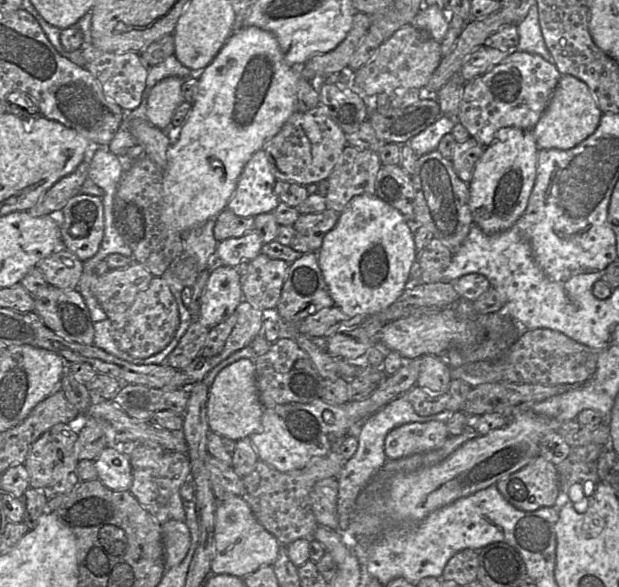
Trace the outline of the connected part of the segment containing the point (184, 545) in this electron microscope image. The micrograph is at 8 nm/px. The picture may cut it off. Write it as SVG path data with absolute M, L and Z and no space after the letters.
M169 520L161 524L161 527L167 570L179 565L184 560L190 548L191 536L184 521Z

